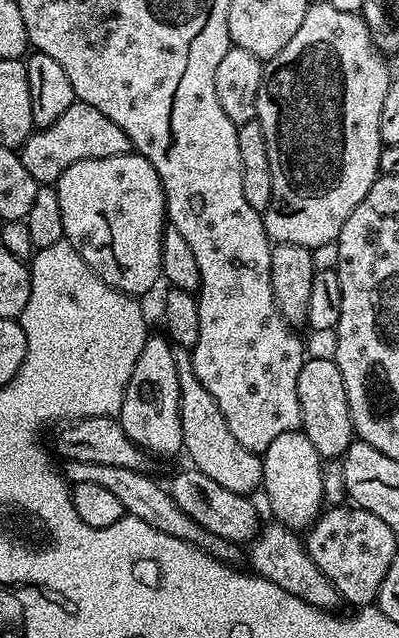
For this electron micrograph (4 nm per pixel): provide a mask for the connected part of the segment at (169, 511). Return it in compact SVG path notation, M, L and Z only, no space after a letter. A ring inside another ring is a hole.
M66 459L60 465L61 474L64 475L66 482L70 485L79 483L100 484L103 488L110 489L119 499L128 517L141 520L156 531L163 532L164 535L173 536L176 539L191 543L193 546L204 550L212 558L217 558L221 562L237 564L243 552L238 543L223 540L213 533L207 532L201 525L195 523L178 505L173 502L168 489L147 476L144 471L133 470L129 468L112 467L111 465L91 464L87 461L75 461Z

